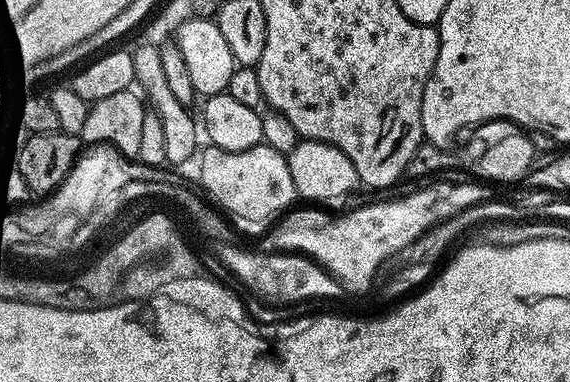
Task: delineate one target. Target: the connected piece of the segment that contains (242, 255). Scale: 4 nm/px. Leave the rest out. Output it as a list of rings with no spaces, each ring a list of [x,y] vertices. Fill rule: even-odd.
[[[238,251],[235,253],[234,257],[232,259],[229,258],[228,261],[231,274],[233,276],[236,275],[237,279],[264,304],[280,309],[283,306],[294,307],[314,297],[324,299],[326,297],[338,297],[341,293],[344,293],[343,286],[341,286],[334,277],[330,276],[325,269],[311,261],[309,258],[299,254],[283,253],[274,253],[270,256],[272,257],[268,257],[266,255],[256,255],[246,251]]]

